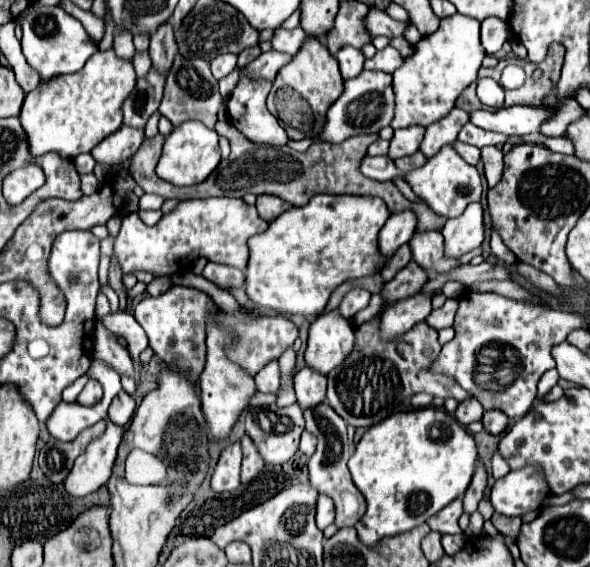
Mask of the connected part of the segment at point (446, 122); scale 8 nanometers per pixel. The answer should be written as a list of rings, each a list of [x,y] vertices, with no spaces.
[[[455,107],[451,111],[451,115],[447,115],[447,119],[441,119],[439,123],[431,123],[431,127],[427,127],[425,131],[425,139],[421,143],[421,151],[429,157],[433,157],[443,145],[453,143],[457,139],[457,131],[469,121],[469,113]]]

